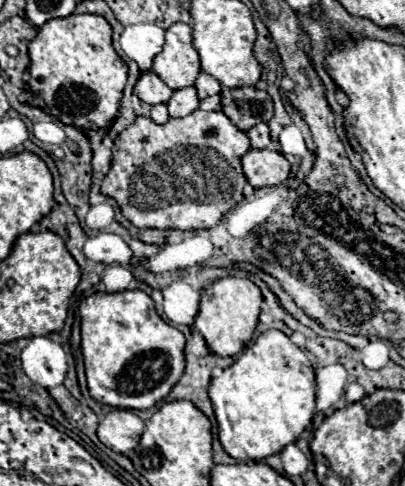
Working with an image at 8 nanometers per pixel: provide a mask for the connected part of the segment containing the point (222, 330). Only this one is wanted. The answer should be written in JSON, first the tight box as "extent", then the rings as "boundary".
{"extent":[194,276,264,356],"boundary":[[[236,276],[220,278],[220,280],[212,282],[210,290],[202,292],[200,310],[198,310],[194,326],[204,336],[208,348],[214,354],[218,354],[218,356],[236,356],[248,346],[248,342],[254,336],[262,300],[264,300],[264,296],[252,280],[236,278]]]}

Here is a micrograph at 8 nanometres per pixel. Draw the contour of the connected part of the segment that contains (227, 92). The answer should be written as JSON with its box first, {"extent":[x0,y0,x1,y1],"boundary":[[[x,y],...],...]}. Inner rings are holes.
{"extent":[222,88,272,130],"boundary":[[[222,88],[222,112],[240,130],[250,130],[258,122],[272,118],[272,98],[256,88]]]}

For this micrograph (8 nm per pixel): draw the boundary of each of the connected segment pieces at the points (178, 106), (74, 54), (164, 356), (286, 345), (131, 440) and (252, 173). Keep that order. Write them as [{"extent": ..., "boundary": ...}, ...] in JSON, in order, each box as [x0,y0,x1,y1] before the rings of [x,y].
[{"extent":[168,86,198,116],"boundary":[[[188,86],[188,88],[180,88],[172,94],[172,98],[168,100],[168,112],[170,116],[188,116],[190,112],[194,112],[198,108],[198,96],[196,96],[196,88]]]},{"extent":[28,14,128,128],"boundary":[[[70,14],[66,18],[48,20],[28,44],[30,54],[30,90],[44,102],[48,112],[62,124],[88,128],[96,124],[106,128],[112,124],[122,90],[128,78],[126,62],[112,46],[112,28],[98,14]]]},{"extent":[80,290,184,408],"boundary":[[[124,290],[124,292],[96,292],[80,302],[82,316],[82,356],[86,364],[86,378],[90,396],[102,404],[118,406],[118,408],[152,408],[156,402],[164,400],[168,392],[176,386],[180,376],[184,374],[184,334],[166,324],[148,294],[140,290]]]},{"extent":[210,330,314,460],"boundary":[[[268,330],[256,338],[240,358],[210,382],[210,400],[218,420],[218,440],[236,460],[262,460],[296,442],[314,416],[314,368],[304,350],[294,346],[280,330]]]},{"extent":[98,410,144,456],"boundary":[[[112,410],[100,420],[98,426],[100,442],[124,456],[128,456],[136,448],[142,432],[144,422],[132,410]]]},{"extent":[242,150,290,188],"boundary":[[[248,150],[242,158],[244,174],[254,188],[278,186],[290,174],[290,162],[276,150]]]}]

